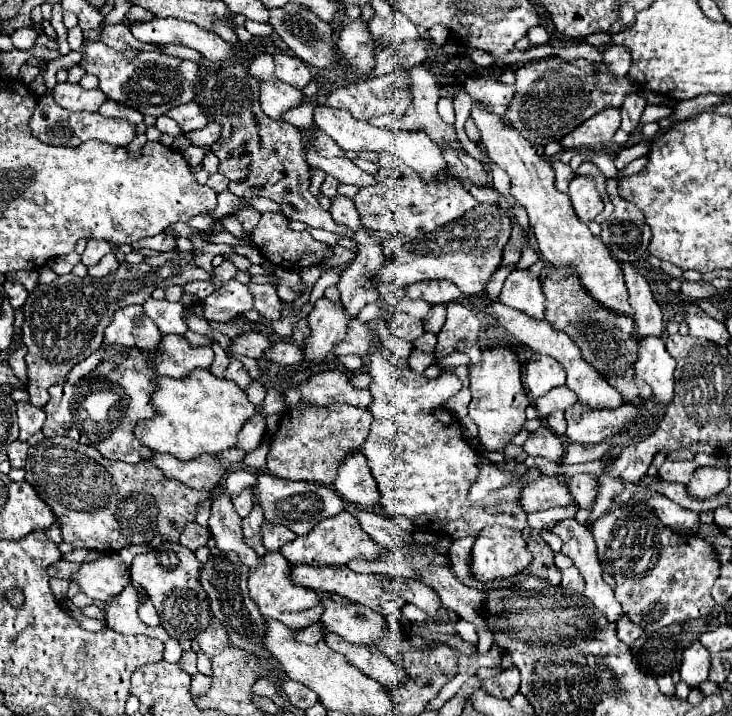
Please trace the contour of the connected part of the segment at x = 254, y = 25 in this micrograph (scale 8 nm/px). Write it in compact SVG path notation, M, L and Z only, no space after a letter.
M249 19L245 21L245 29L255 37L263 37L273 31L273 27L269 23L257 23L257 21L249 21Z

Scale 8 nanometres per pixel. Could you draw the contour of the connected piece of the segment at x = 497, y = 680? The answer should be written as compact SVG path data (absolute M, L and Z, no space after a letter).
M509 667L509 669L503 669L499 675L495 675L491 679L485 679L483 681L483 691L487 691L493 697L511 699L519 691L519 669Z

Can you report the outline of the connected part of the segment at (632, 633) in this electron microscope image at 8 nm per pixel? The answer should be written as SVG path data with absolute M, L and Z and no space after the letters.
M623 615L623 617L619 619L619 623L617 623L617 637L619 637L623 643L631 645L633 641L639 639L639 635L641 635L641 629L635 627L635 625L627 619L627 615Z

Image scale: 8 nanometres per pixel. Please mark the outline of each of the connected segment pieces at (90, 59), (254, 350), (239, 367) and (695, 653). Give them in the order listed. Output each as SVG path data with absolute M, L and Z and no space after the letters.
M87 41L79 65L99 79L99 89L109 99L133 107L143 115L165 115L169 109L189 103L197 95L199 65L195 61L161 55L157 51L139 51L135 57L127 57L101 41Z
M243 333L231 341L231 351L243 357L261 359L265 355L265 349L271 347L271 341L261 333Z
M231 359L231 361L229 361L229 365L227 365L227 369L225 369L225 379L235 381L235 383L237 383L239 387L243 387L243 389L251 383L251 377L249 377L247 369L245 369L243 363L237 361L237 359Z
M695 641L689 649L683 651L683 665L679 673L681 679L689 685L689 689L695 689L707 679L709 667L711 667L711 653L699 641Z

